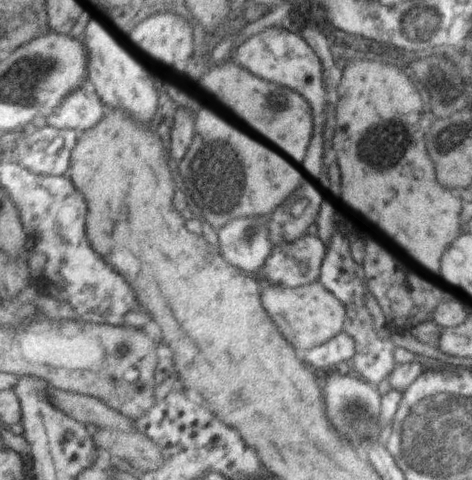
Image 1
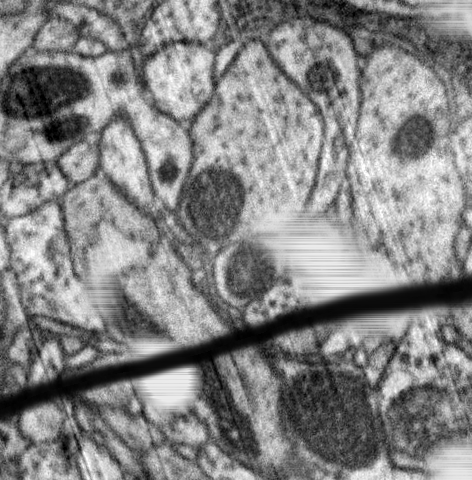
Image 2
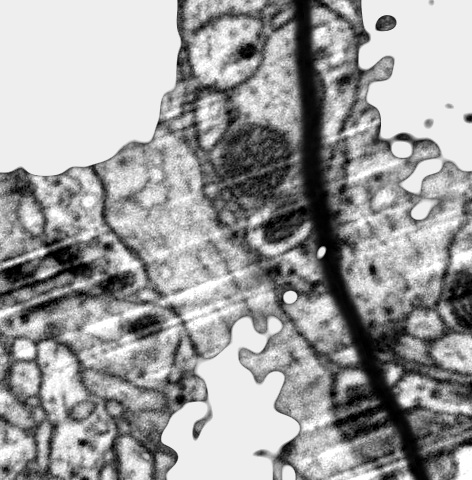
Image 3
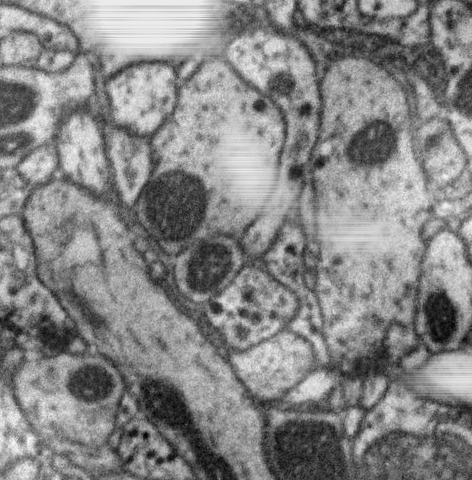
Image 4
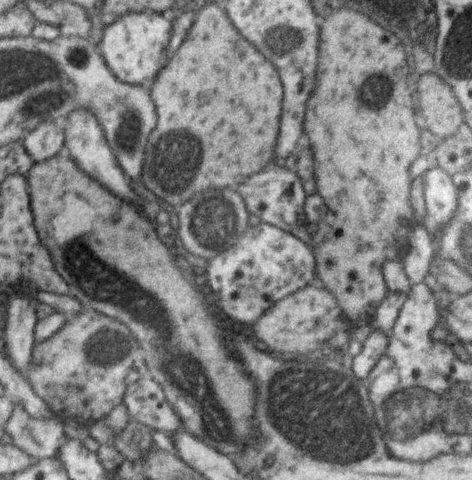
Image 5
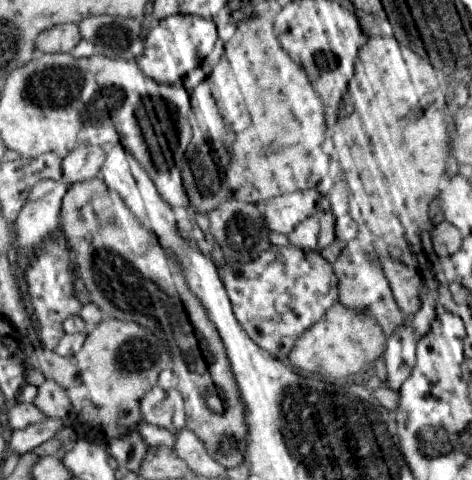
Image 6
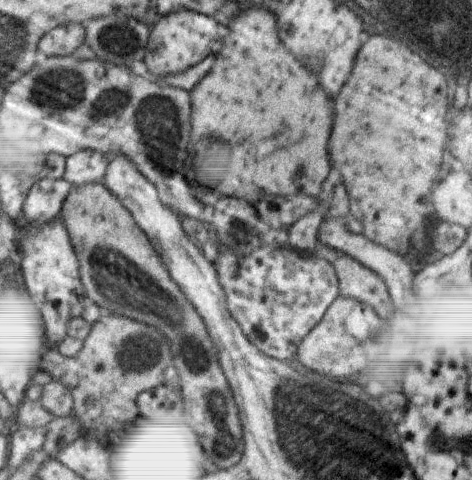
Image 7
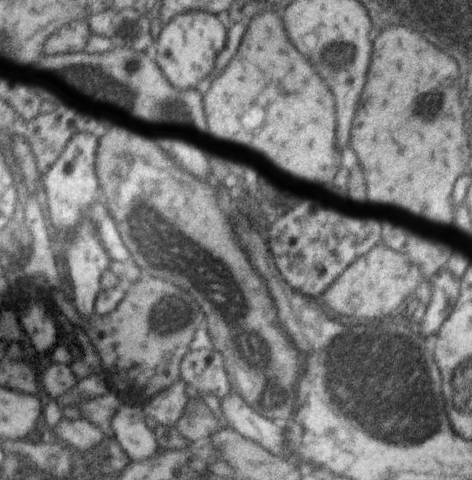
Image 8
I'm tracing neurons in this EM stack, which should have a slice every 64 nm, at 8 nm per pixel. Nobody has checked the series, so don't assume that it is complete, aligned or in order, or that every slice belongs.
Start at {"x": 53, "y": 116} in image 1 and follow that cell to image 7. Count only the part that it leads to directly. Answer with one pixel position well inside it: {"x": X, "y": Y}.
{"x": 90, "y": 167}

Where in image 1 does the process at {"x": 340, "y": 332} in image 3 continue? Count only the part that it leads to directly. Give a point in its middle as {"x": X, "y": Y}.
{"x": 312, "y": 315}

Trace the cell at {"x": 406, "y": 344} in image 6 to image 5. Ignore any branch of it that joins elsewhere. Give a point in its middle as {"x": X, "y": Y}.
{"x": 375, "y": 347}

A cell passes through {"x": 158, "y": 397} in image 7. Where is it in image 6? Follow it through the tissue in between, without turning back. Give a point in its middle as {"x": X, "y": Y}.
{"x": 164, "y": 408}

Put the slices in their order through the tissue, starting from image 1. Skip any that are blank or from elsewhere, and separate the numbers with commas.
1, 3, 4, 2, 5, 8, 6, 7

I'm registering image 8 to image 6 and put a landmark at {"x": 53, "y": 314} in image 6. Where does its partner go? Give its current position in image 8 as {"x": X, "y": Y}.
{"x": 91, "y": 272}

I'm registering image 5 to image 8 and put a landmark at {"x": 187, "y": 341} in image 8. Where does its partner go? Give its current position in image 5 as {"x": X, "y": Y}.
{"x": 126, "y": 369}

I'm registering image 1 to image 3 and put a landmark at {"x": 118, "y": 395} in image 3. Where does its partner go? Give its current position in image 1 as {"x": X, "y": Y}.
{"x": 99, "y": 421}

